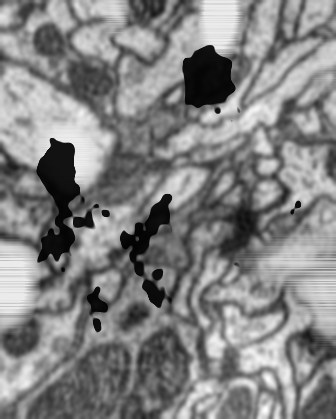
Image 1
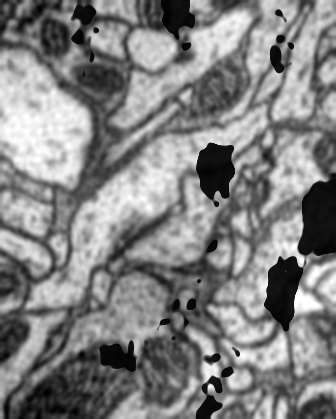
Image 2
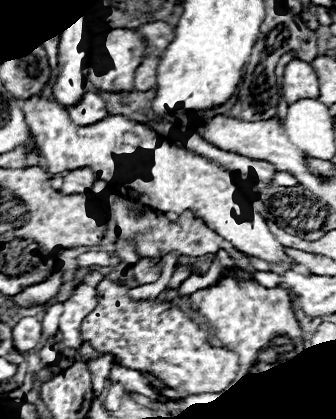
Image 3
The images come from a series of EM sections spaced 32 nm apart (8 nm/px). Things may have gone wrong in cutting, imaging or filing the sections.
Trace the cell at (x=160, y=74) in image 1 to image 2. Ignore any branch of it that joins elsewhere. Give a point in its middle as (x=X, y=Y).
(x=207, y=45)

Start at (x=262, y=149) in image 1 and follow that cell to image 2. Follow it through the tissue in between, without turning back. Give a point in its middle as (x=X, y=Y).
(x=268, y=140)

